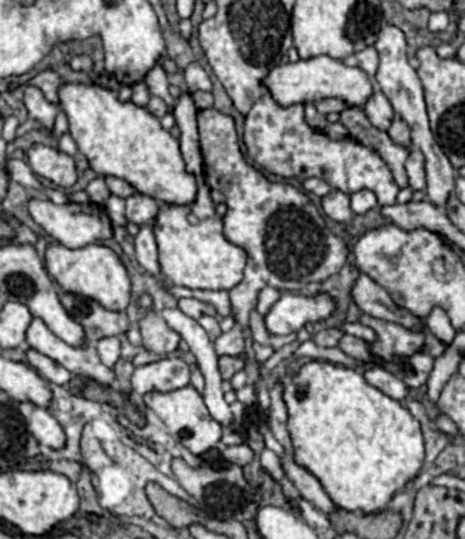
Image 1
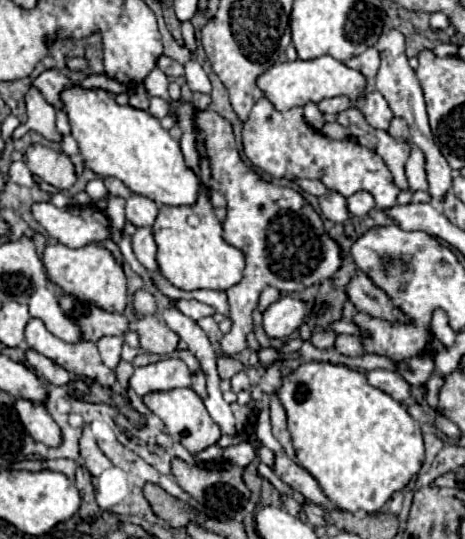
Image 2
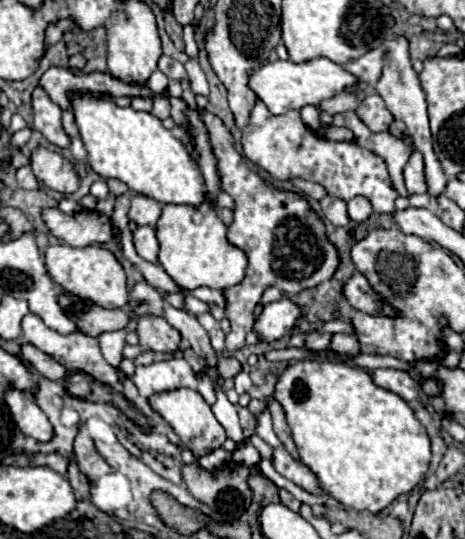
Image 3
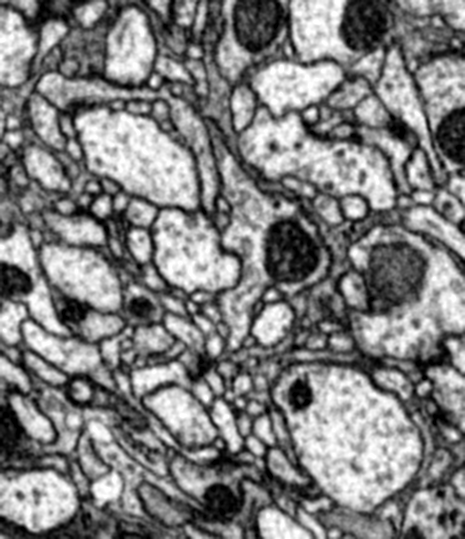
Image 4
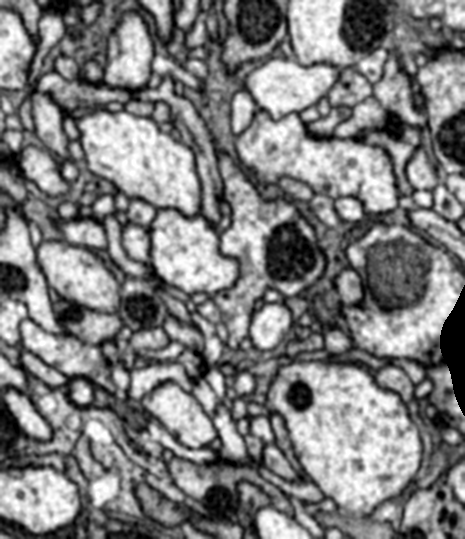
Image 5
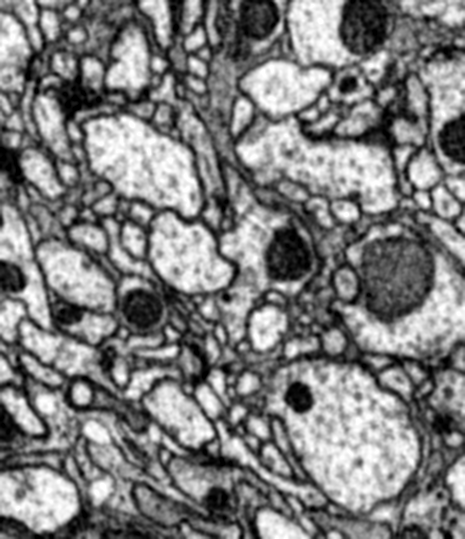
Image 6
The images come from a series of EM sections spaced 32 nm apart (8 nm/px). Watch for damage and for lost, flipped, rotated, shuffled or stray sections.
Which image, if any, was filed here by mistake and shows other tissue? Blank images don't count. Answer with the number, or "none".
none

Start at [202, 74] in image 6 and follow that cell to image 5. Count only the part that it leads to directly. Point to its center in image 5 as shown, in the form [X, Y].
[197, 67]

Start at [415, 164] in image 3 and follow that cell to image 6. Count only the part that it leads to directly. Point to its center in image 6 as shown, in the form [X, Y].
[424, 173]

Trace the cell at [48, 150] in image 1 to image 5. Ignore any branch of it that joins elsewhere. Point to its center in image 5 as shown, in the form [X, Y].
[37, 164]

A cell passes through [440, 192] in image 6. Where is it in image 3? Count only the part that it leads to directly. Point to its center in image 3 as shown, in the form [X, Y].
[452, 216]

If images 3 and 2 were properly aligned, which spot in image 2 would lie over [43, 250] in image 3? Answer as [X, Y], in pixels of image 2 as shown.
[39, 249]

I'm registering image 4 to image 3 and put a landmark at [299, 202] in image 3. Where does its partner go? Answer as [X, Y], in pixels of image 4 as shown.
[293, 200]

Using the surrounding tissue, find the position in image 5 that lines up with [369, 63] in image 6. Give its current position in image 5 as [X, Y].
[369, 63]

